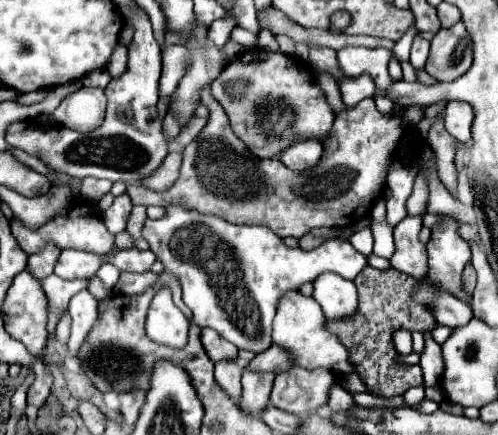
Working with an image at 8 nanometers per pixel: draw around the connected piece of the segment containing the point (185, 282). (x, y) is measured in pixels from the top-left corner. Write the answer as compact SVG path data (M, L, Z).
M168 206L162 220L146 220L142 236L148 240L150 250L166 266L166 270L178 276L182 284L182 300L194 314L192 322L200 328L216 330L234 346L254 354L260 354L272 346L272 318L276 314L276 302L284 292L298 290L300 284L312 282L320 272L334 272L342 278L354 280L366 266L366 256L356 252L354 246L344 240L332 238L316 250L304 252L302 248L288 248L268 226L230 224L216 216L204 216L176 206Z

